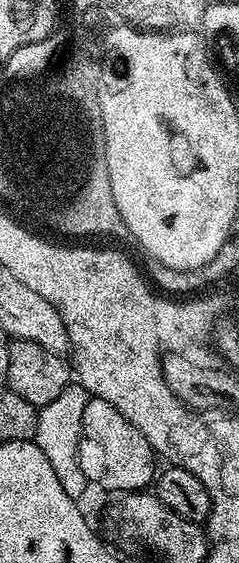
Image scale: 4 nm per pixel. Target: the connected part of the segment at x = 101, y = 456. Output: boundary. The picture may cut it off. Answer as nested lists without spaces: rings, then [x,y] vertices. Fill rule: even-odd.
[[[97,397],[88,400],[86,411],[82,411],[78,459],[86,479],[95,488],[97,485],[100,489],[113,489],[116,495],[147,490],[158,472],[158,458],[152,452],[150,443],[146,443],[142,431],[110,407],[110,403]]]

